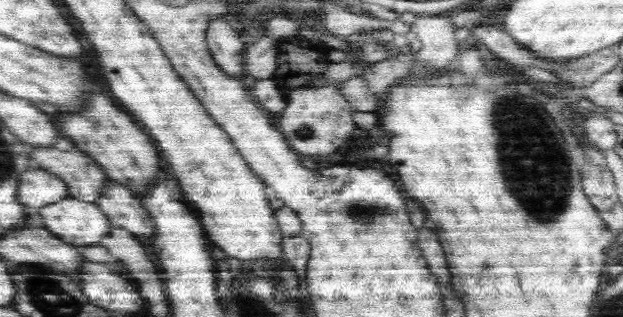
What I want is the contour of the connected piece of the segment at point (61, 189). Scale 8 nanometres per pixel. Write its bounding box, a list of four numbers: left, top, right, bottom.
[18,169,68,207]

